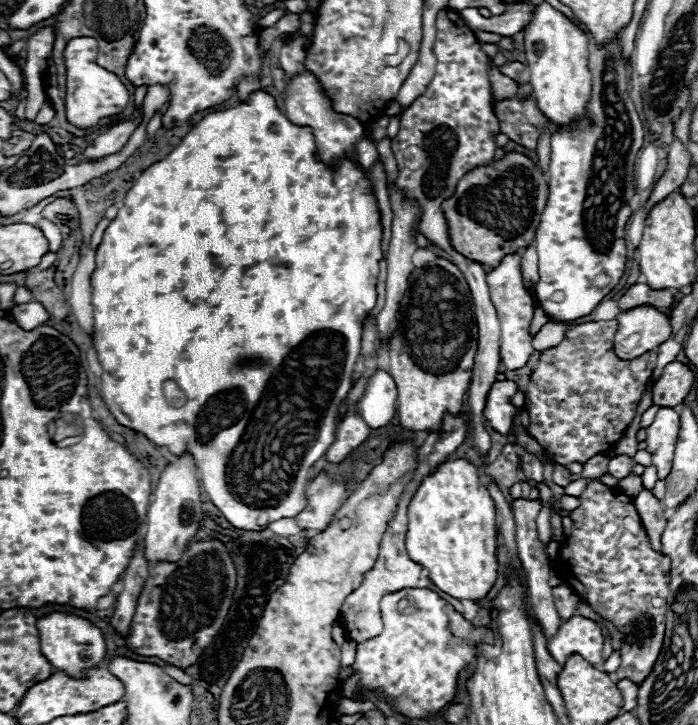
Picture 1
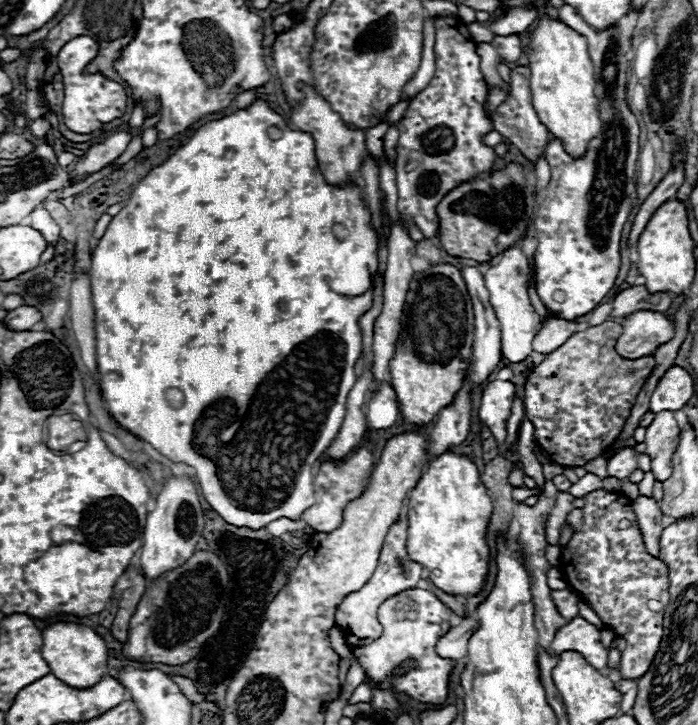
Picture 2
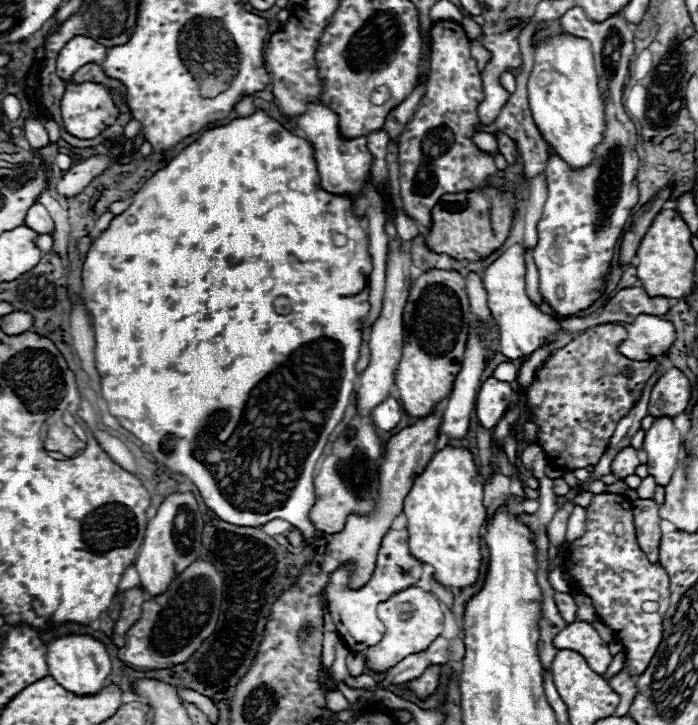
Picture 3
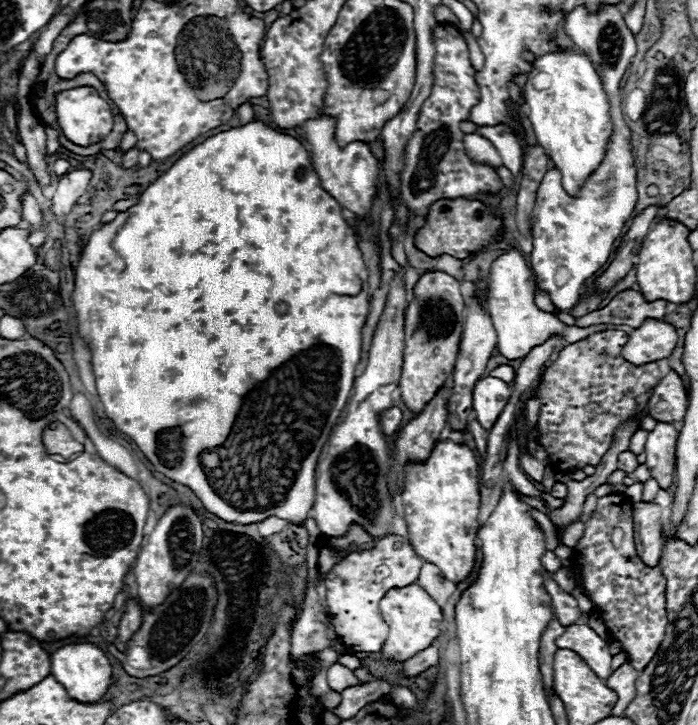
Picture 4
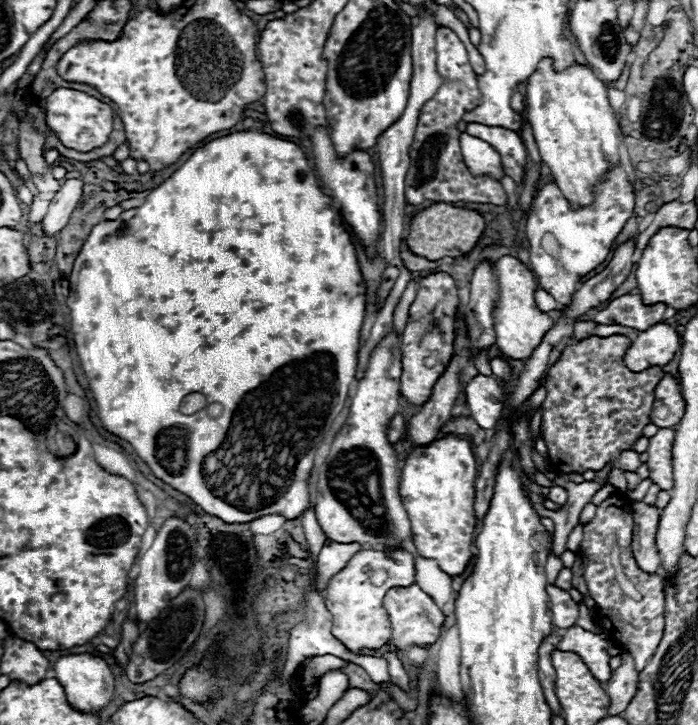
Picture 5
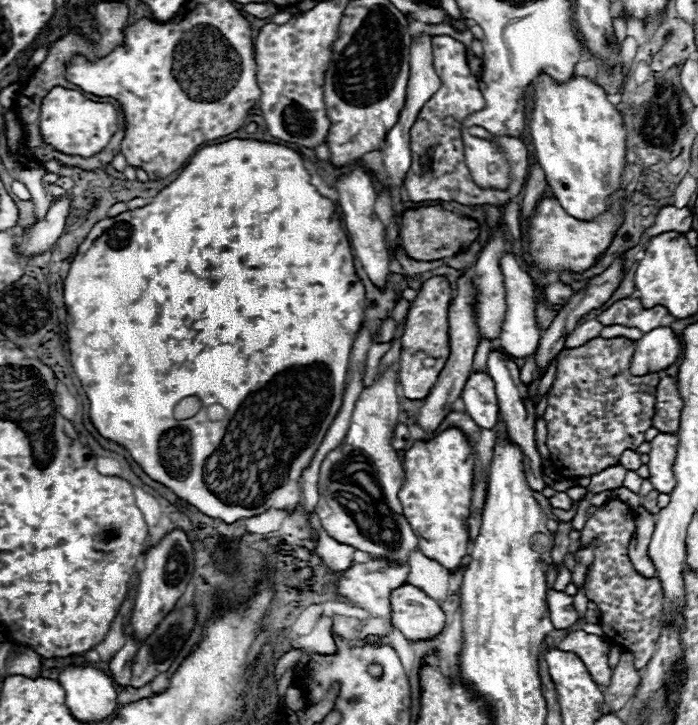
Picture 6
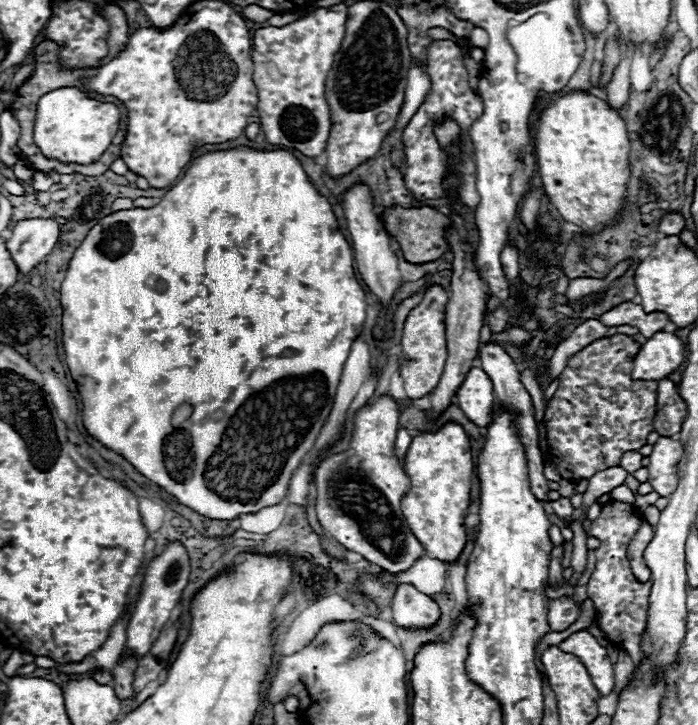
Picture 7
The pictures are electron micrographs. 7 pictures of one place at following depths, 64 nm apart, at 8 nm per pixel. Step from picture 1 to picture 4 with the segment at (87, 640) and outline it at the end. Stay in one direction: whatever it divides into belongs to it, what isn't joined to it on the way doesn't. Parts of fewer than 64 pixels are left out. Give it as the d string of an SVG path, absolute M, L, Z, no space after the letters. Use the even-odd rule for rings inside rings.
M70 642L56 648L56 652L50 656L50 674L66 688L66 692L74 700L92 702L92 700L102 700L102 696L106 694L112 680L112 664L102 652L102 648L98 648L96 644Z

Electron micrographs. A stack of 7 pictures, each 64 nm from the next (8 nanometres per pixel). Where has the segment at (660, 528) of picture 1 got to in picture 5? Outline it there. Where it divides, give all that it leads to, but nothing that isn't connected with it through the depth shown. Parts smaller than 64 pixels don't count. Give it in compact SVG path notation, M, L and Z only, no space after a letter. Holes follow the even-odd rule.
M644 502L632 504L634 516L634 538L632 538L632 552L638 566L644 572L658 572L660 568L660 554L656 548L656 532L660 510L656 506L648 506Z

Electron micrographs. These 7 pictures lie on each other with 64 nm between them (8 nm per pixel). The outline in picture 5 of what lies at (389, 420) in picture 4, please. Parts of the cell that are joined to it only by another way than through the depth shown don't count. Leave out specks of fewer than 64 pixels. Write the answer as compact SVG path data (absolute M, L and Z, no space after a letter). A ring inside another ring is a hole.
M394 414L390 420L390 426L388 426L388 440L400 442L404 436L404 430L406 430L406 422L404 422L402 414Z

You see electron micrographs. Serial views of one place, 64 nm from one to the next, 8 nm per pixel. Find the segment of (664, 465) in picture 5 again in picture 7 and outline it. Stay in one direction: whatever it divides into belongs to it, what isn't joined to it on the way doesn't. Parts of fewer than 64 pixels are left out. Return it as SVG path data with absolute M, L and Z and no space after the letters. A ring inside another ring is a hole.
M660 436L652 446L648 464L648 482L660 496L670 496L678 486L678 462L682 456L682 444L676 438Z

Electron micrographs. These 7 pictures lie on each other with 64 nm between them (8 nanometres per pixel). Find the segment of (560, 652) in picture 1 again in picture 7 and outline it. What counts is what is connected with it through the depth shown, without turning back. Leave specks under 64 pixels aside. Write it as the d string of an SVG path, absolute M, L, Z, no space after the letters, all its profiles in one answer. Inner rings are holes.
M586 630L574 632L564 642L560 642L558 648L564 652L570 652L582 660L594 686L598 688L598 692L602 696L612 692L612 686L614 686L612 662L606 656L606 648L600 646L598 640L590 632L586 632Z

